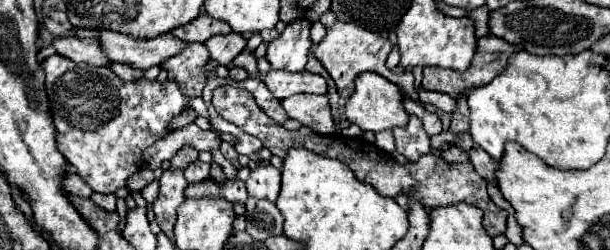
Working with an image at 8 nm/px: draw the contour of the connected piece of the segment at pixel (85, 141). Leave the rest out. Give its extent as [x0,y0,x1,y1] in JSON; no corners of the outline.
[43,53,207,193]

